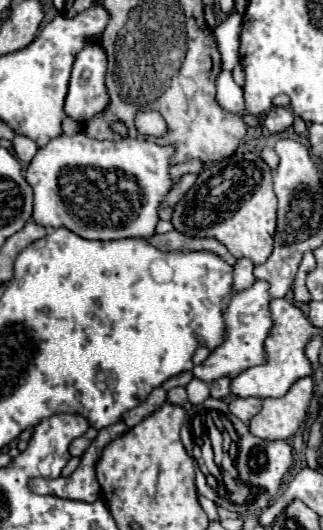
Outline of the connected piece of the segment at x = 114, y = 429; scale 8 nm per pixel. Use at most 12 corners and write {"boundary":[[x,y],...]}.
{"boundary":[[102,428],[80,466],[56,480],[28,480],[34,494],[96,502],[102,488],[96,462],[102,450],[130,428]]}

